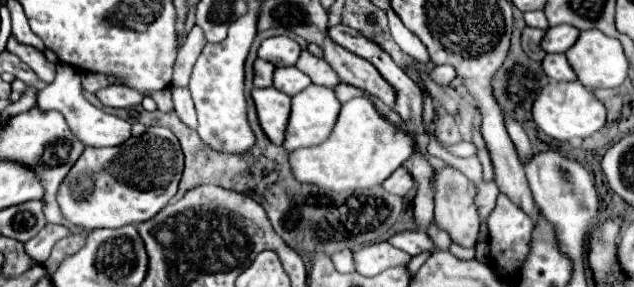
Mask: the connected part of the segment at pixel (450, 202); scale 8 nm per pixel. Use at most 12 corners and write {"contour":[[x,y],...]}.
{"contour":[[436,172],[434,222],[462,248],[478,240],[474,184]]}

